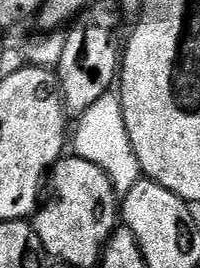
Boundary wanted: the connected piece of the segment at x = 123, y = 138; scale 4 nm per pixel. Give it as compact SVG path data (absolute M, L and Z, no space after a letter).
M108 93L97 101L97 105L89 105L85 113L78 116L79 128L73 131L73 151L85 161L93 161L97 169L101 169L111 178L116 196L122 197L137 185L141 178L137 153L129 141L129 129L125 129L125 113L123 100L118 94Z

